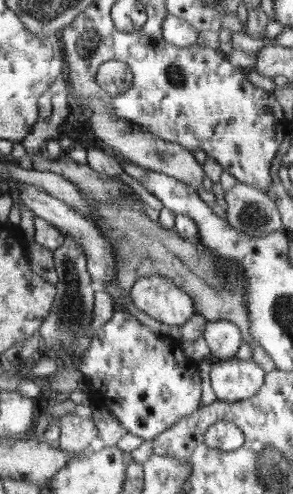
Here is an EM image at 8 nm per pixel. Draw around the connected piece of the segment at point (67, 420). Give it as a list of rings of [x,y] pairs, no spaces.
[[[64,415],[58,420],[61,431],[60,447],[76,455],[87,453],[99,428],[92,419],[82,419],[78,415]]]

